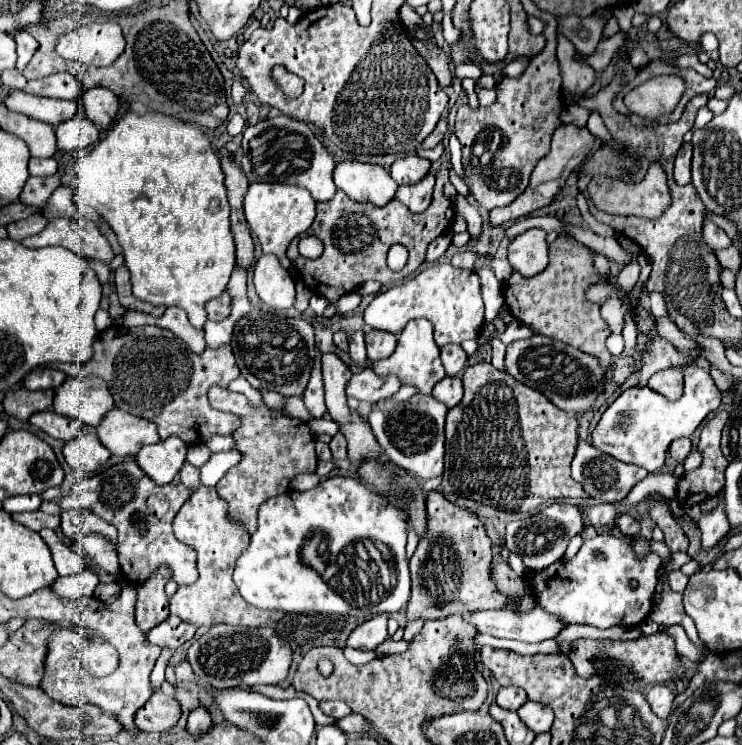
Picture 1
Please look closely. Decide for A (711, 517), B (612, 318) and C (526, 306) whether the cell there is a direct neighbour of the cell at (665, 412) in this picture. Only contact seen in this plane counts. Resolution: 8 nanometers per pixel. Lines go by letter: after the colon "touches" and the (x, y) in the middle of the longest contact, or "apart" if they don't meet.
A: apart
B: apart
C: apart

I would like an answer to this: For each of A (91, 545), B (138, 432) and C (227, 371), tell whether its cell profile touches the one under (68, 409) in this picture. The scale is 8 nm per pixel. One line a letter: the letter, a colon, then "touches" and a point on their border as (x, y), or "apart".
A: apart
B: touches (104, 417)
C: touches (104, 383)

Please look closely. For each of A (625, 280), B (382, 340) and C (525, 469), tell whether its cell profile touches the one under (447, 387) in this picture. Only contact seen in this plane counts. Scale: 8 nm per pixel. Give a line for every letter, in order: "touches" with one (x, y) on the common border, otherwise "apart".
A: apart
B: apart
C: touches (463, 393)

